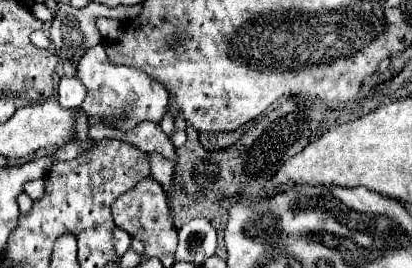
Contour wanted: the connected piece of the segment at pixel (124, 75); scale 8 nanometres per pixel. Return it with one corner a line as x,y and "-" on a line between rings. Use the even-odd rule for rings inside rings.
95,45
89,49
81,61
79,61
79,71
77,77
83,81
87,87
87,97
81,103
81,109
91,117
91,119
101,119
107,115
121,115
127,107
131,107
129,119
119,125
119,129
131,129
141,121
153,121
159,123
161,117
165,115
169,107
169,93
167,89
153,81
147,73
143,73
137,67
123,67
123,65
113,65
105,53
105,45

